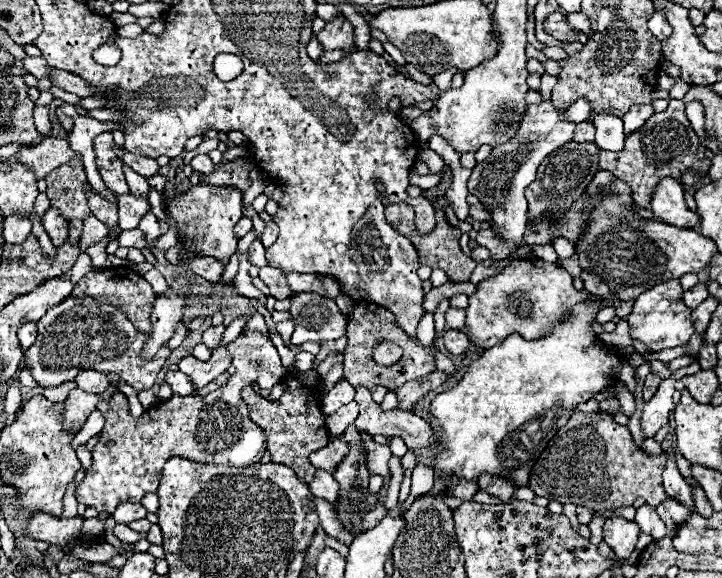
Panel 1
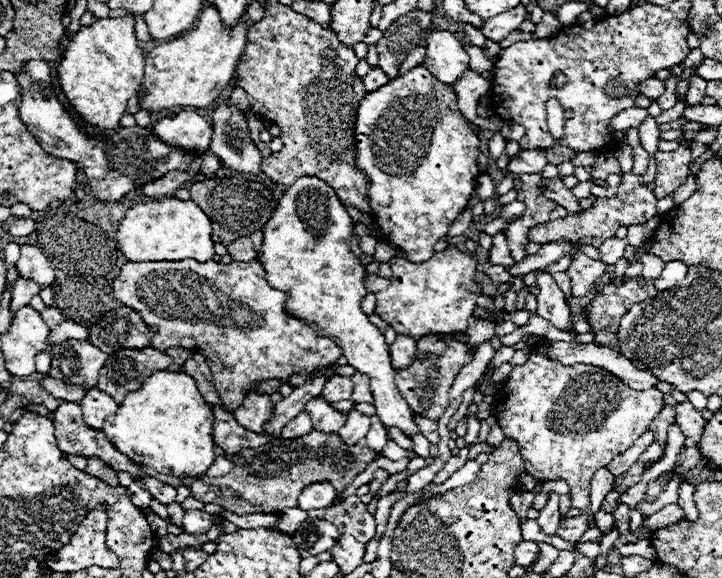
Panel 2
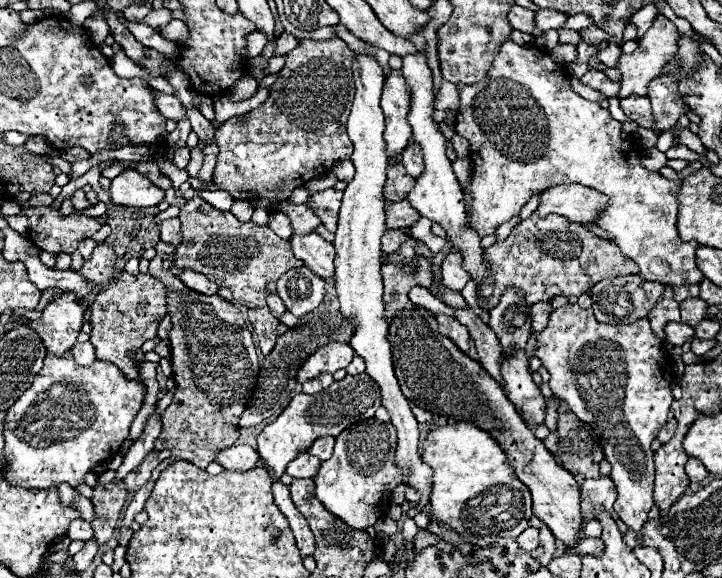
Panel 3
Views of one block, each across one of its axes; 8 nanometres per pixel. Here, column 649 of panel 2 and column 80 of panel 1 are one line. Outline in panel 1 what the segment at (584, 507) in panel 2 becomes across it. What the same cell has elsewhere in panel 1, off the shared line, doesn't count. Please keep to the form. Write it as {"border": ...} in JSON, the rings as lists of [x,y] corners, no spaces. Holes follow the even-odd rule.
{"border":[[[108,386],[102,394],[90,394],[84,390],[70,390],[68,398],[64,400],[64,412],[60,416],[64,430],[72,430],[76,426],[82,426],[88,416],[96,410],[96,404],[102,400],[110,400],[114,396],[114,392],[118,392],[118,386]]]}

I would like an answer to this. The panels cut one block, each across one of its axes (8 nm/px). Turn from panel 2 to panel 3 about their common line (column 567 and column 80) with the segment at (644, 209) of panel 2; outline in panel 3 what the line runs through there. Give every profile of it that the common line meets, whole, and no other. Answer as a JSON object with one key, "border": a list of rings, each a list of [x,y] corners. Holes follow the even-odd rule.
{"border":[[[50,206],[28,208],[24,214],[30,220],[30,240],[34,246],[50,254],[72,254],[76,252],[80,240],[90,238],[102,228],[96,218],[78,214],[60,216],[56,210],[50,210]]]}

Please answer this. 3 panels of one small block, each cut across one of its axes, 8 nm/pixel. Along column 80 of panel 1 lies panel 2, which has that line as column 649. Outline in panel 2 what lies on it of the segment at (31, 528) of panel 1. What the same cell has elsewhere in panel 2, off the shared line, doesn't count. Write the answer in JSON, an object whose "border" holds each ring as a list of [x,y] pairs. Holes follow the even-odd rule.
{"border":[[[666,504],[662,510],[648,516],[644,522],[650,526],[650,530],[658,530],[658,528],[666,528],[676,522],[682,522],[682,520],[684,520],[684,510],[678,504]]]}

